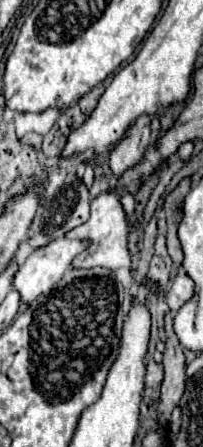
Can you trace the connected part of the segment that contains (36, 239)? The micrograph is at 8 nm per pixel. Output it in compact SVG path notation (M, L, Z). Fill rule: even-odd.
M67 174L63 186L53 194L53 198L49 196L39 204L37 218L29 230L29 236L25 238L25 244L29 244L33 250L37 250L57 238L63 238L69 230L77 228L79 224L83 224L89 218L89 204L91 204L91 194L89 194L89 188L85 186L85 182L77 176Z

